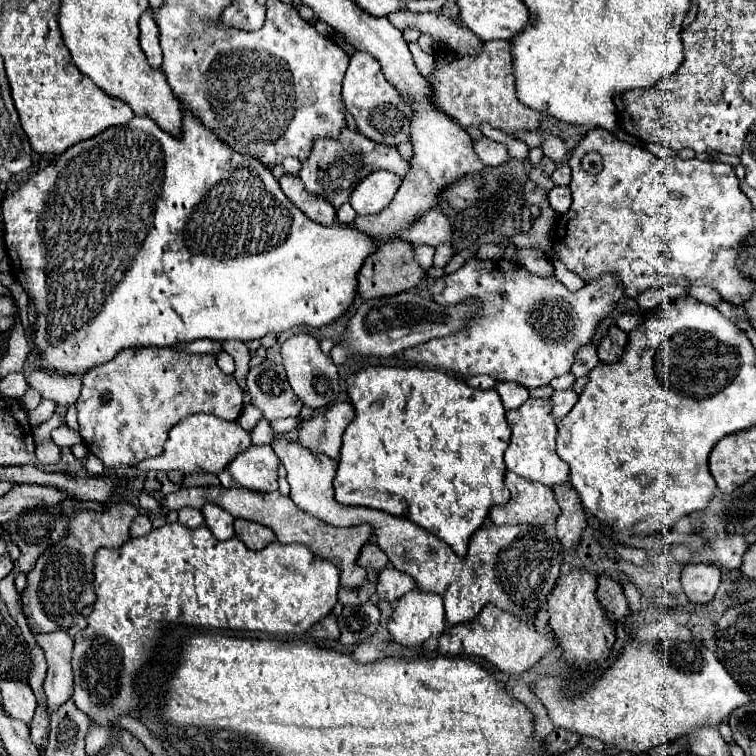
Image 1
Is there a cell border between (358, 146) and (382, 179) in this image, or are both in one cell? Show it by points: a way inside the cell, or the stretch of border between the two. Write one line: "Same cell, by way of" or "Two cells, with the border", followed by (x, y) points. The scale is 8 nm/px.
Two cells, with the border (348, 203), (351, 192), (358, 186), (358, 183), (377, 170), (390, 170), (402, 179)

